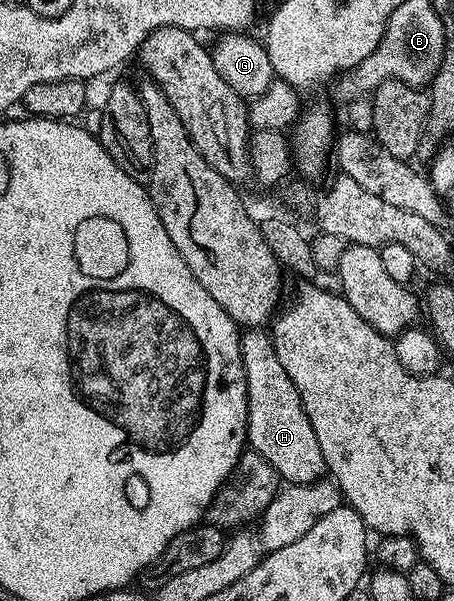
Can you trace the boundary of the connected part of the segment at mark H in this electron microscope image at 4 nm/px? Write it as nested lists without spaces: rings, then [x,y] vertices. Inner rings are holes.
[[[262,327],[247,328],[240,336],[240,355],[248,391],[246,440],[249,448],[259,453],[283,482],[310,485],[323,480],[326,464],[324,455],[320,455],[316,431],[312,431],[300,395],[276,356],[273,336]]]

